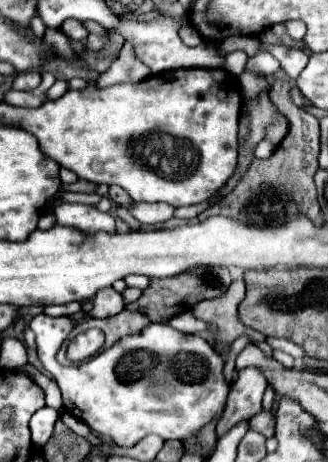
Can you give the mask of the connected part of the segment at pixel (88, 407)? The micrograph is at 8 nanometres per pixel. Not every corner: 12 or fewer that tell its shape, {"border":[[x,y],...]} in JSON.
{"border":[[70,316],[28,324],[62,410],[118,446],[226,406],[220,354],[148,324],[80,366]]}

